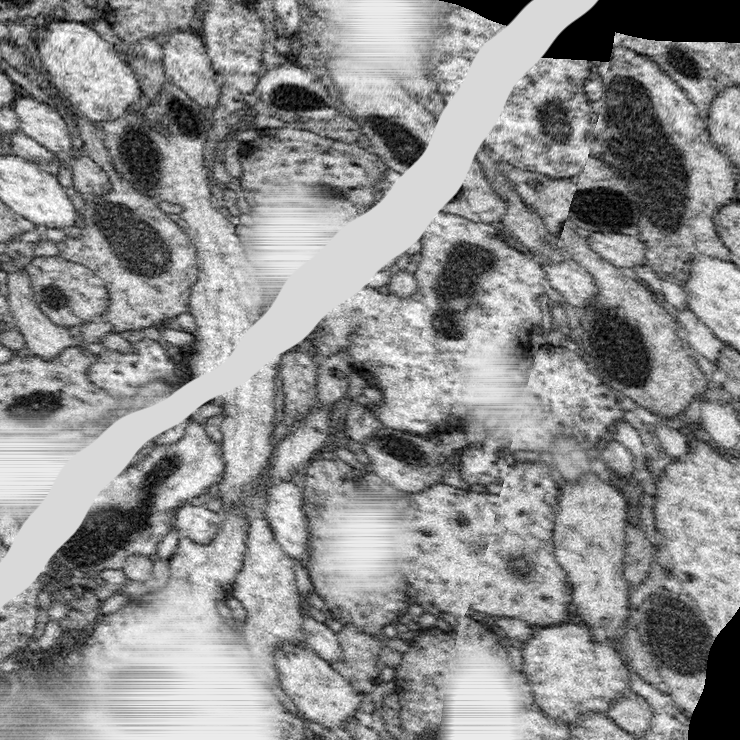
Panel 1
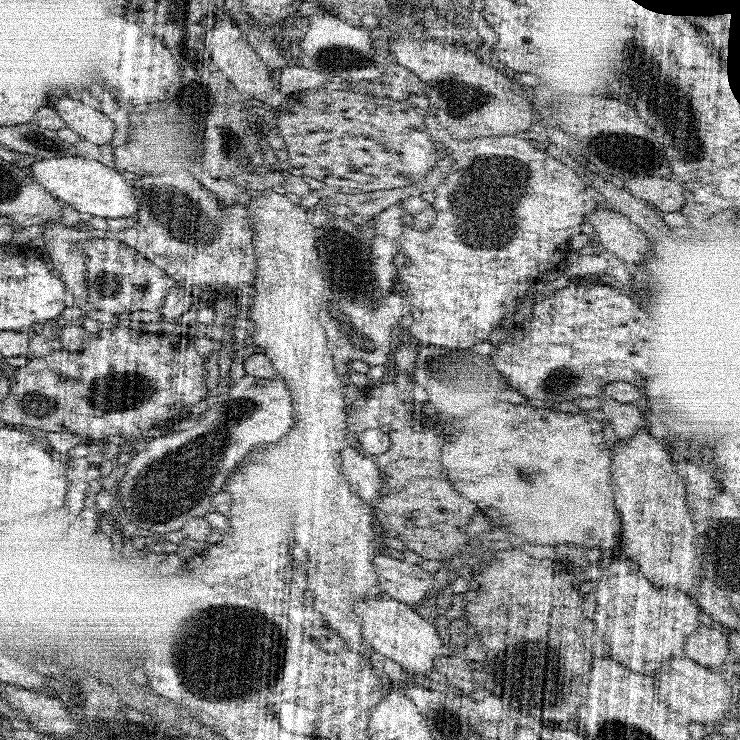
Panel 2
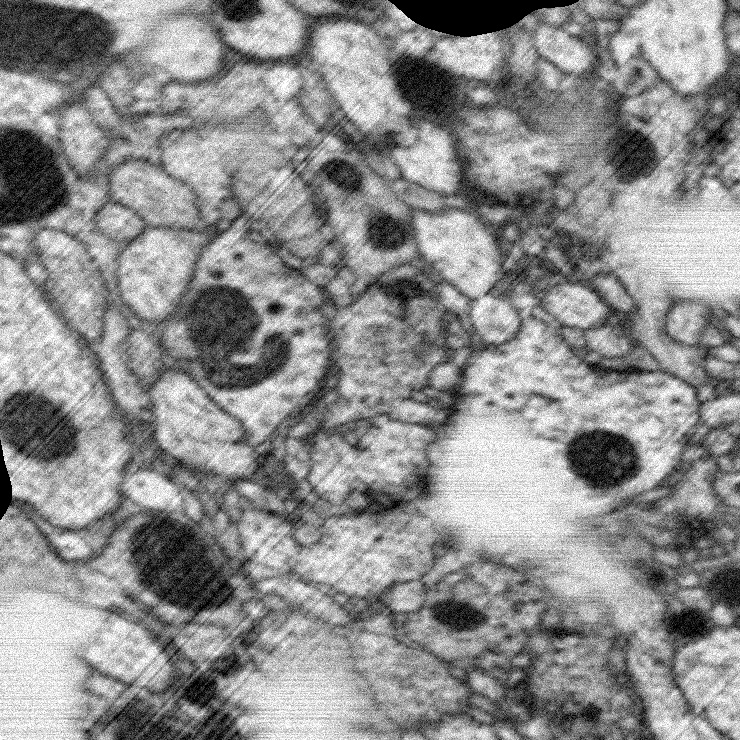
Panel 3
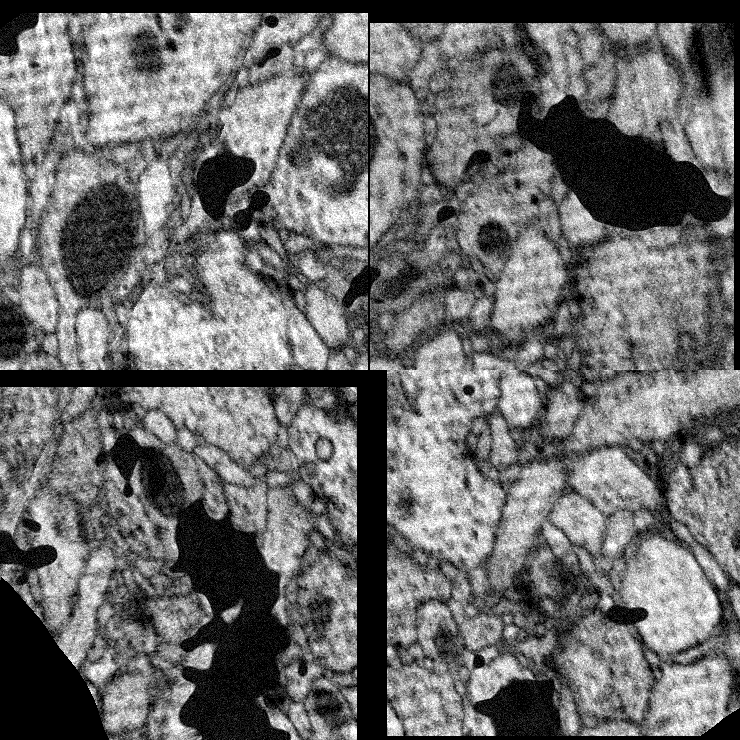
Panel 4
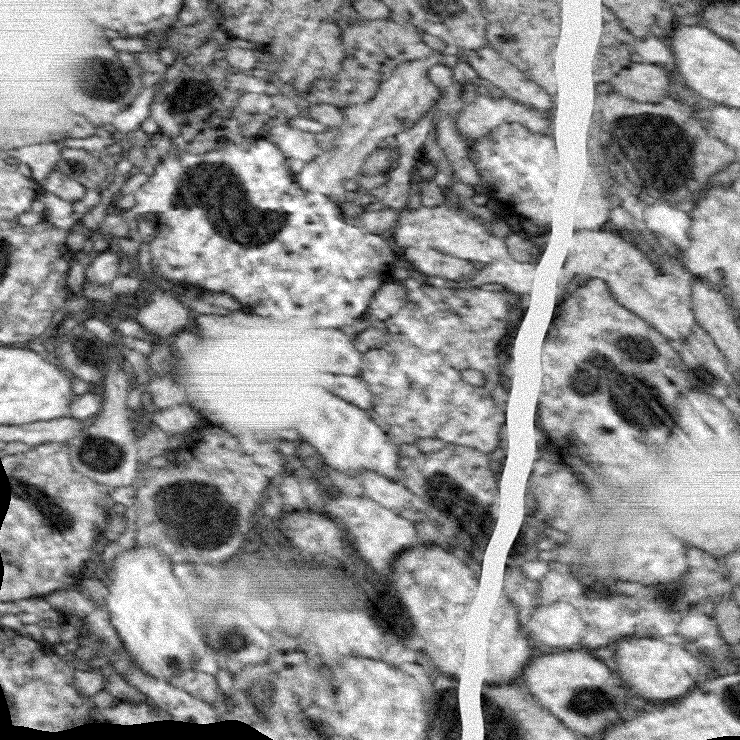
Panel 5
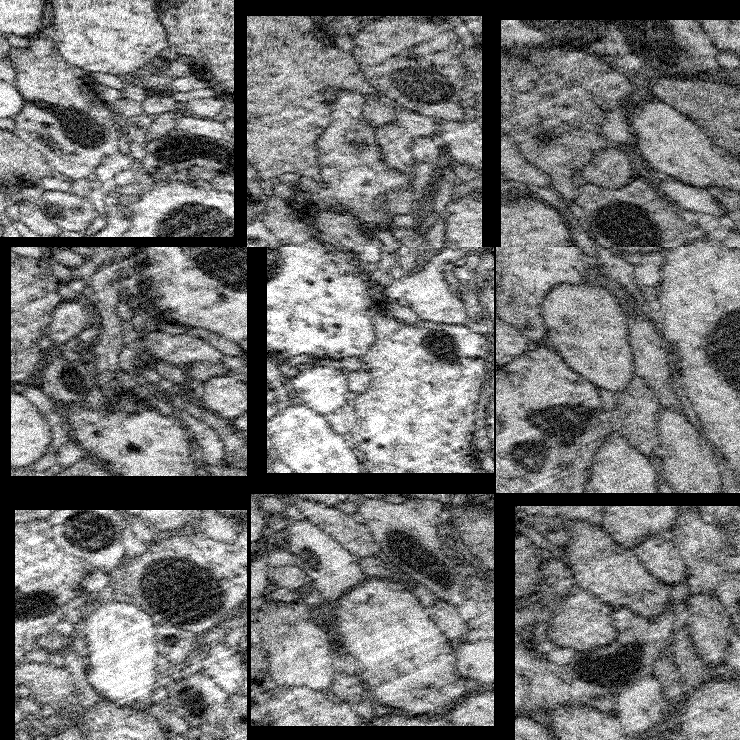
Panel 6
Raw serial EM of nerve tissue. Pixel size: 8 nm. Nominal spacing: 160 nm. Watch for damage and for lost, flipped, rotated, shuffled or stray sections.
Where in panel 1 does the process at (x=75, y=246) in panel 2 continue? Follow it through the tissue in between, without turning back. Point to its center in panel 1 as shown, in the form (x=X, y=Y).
(x=45, y=339)

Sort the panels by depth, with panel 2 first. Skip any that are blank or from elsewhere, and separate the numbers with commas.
2, 1, 4, 3, 5, 6

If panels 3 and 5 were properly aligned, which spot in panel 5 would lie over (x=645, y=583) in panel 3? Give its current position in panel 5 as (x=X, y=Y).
(x=197, y=87)

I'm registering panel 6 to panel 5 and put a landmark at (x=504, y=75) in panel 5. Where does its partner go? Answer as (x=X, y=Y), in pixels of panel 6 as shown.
(x=510, y=164)

